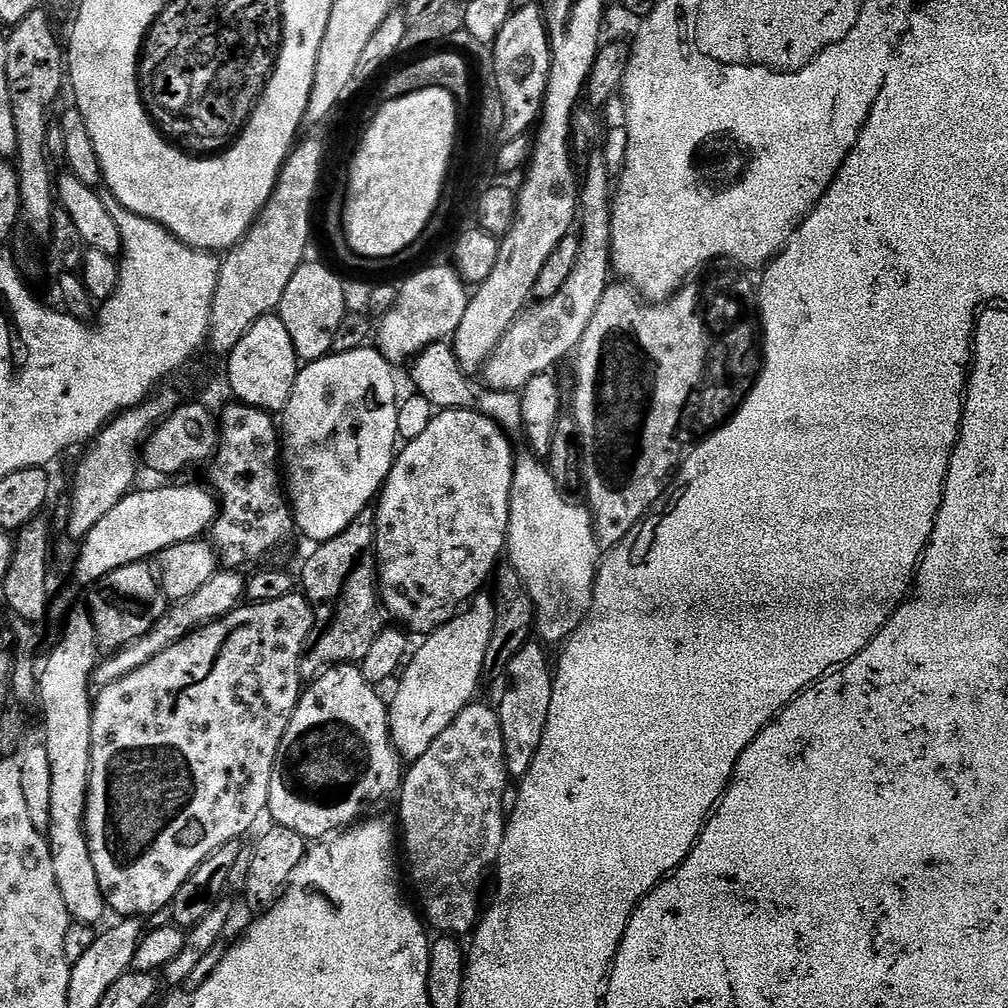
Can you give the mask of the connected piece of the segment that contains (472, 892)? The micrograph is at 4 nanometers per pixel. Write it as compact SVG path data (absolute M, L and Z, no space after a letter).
M479 702L467 704L456 715L454 722L450 722L450 726L434 738L430 750L426 750L422 758L411 761L409 768L412 769L403 773L398 793L398 828L402 833L403 851L404 848L408 851L408 872L420 899L418 908L433 933L460 938L463 932L471 933L475 929L482 915L480 883L487 872L489 875L493 871L500 856L506 827L502 794L510 787L510 777L504 761L502 727L499 726L497 709L492 706L487 708Z

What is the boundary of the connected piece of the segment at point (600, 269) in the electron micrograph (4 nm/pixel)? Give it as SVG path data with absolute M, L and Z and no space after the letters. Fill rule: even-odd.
M588 172L585 176L583 174L582 187L578 192L578 239L580 249L578 250L578 258L574 262L574 270L570 270L570 278L566 278L566 282L562 282L562 286L556 294L525 307L524 311L517 316L516 320L506 330L496 349L492 351L491 356L482 365L482 373L484 372L482 380L487 387L499 392L520 392L535 375L551 373L559 360L564 360L567 356L569 359L575 353L576 347L580 345L582 334L602 298L604 289L610 283L610 265L612 263L612 206L610 195L613 190L613 177L611 180L606 173Z

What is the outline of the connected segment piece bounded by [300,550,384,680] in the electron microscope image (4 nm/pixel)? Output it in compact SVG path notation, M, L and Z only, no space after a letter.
M366 550L359 555L350 578L344 583L343 593L334 606L330 624L323 629L324 634L318 642L314 642L305 653L300 664L301 677L312 680L325 669L338 664L363 663L370 647L383 632L382 618L384 619L384 612L379 598L379 568L373 550Z

